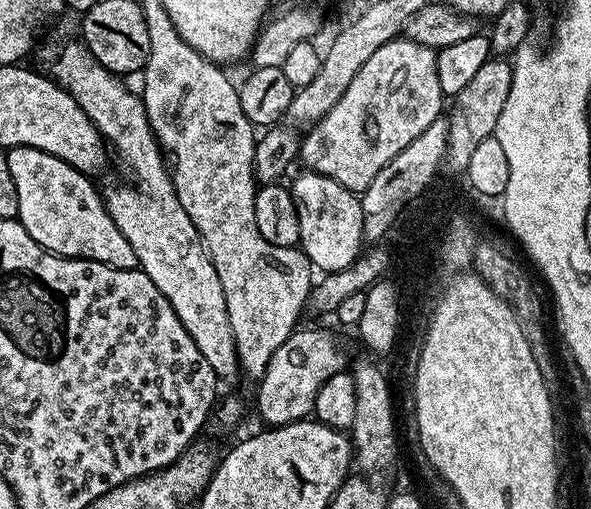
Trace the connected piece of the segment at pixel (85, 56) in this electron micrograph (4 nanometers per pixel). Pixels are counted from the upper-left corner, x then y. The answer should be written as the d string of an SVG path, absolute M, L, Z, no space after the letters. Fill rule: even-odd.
M80 41L66 44L57 53L56 64L53 65L52 71L50 70L50 75L60 86L69 91L74 101L78 101L78 105L82 105L90 121L110 144L115 158L117 155L132 174L132 183L126 184L125 187L103 188L102 198L114 225L118 225L118 229L122 229L122 237L130 241L130 249L134 249L139 270L145 271L150 281L154 281L154 285L158 285L160 292L170 301L186 333L190 333L202 357L210 361L210 369L214 369L217 380L224 381L234 378L235 375L239 376L240 361L236 358L236 342L234 333L230 329L230 317L226 309L226 297L222 293L222 281L218 281L218 273L214 269L211 257L208 256L208 250L204 248L204 240L201 239L194 221L190 221L186 209L182 209L182 201L178 201L176 186L172 184L172 176L166 166L166 156L152 132L143 98L132 92L131 86L121 76L107 71Z

